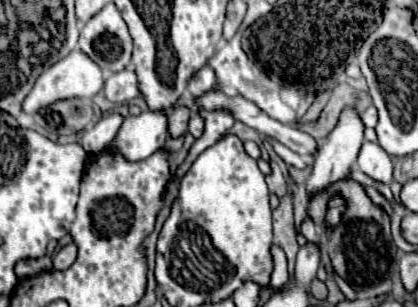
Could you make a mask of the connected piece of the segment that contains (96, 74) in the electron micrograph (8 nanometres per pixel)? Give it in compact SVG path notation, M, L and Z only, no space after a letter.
M74 50L70 52L66 58L62 58L60 62L56 62L54 66L50 66L34 84L30 96L26 96L24 104L22 104L22 110L26 114L36 114L38 110L58 102L58 100L64 100L64 98L92 98L96 96L104 86L104 80L102 80L102 72L100 68L80 50Z

